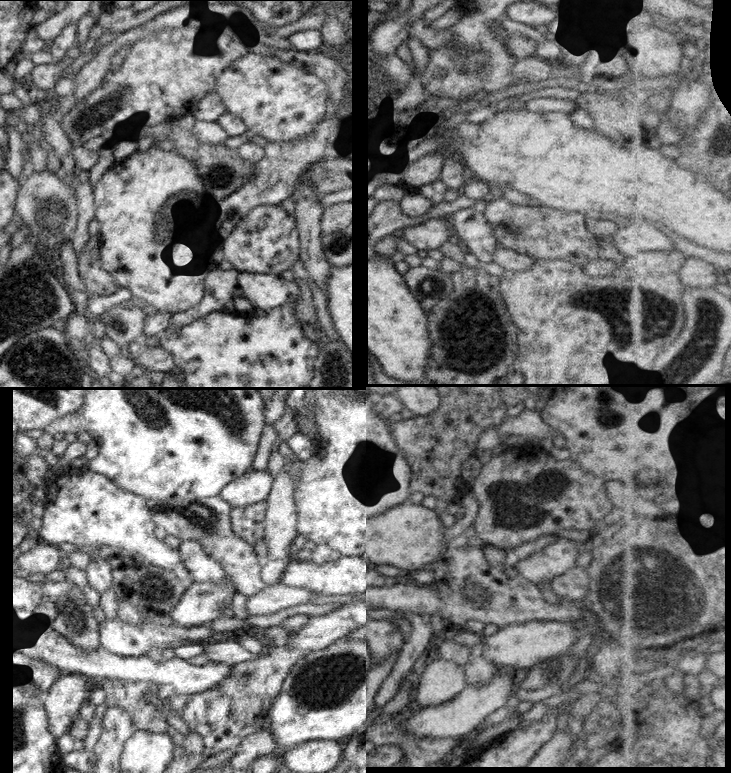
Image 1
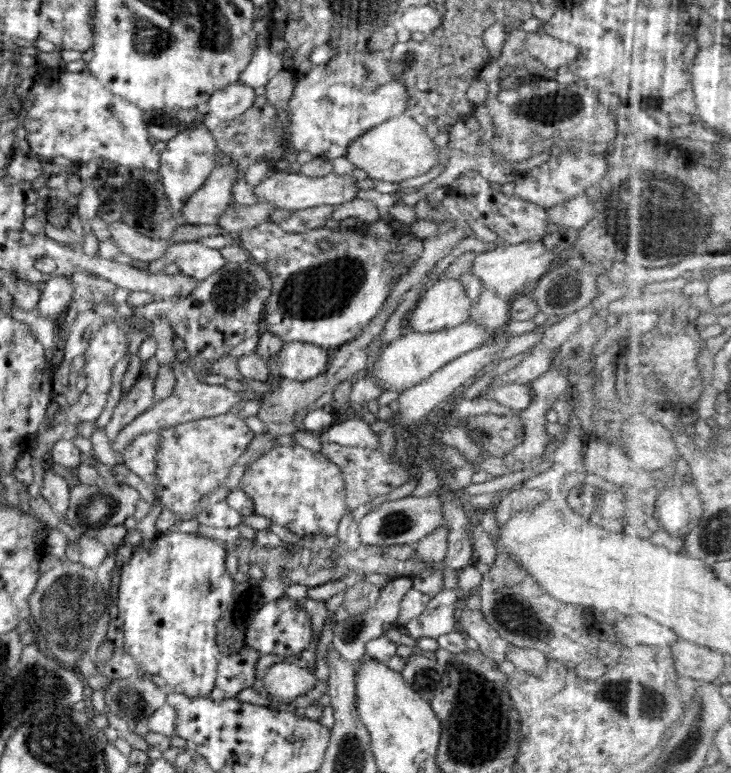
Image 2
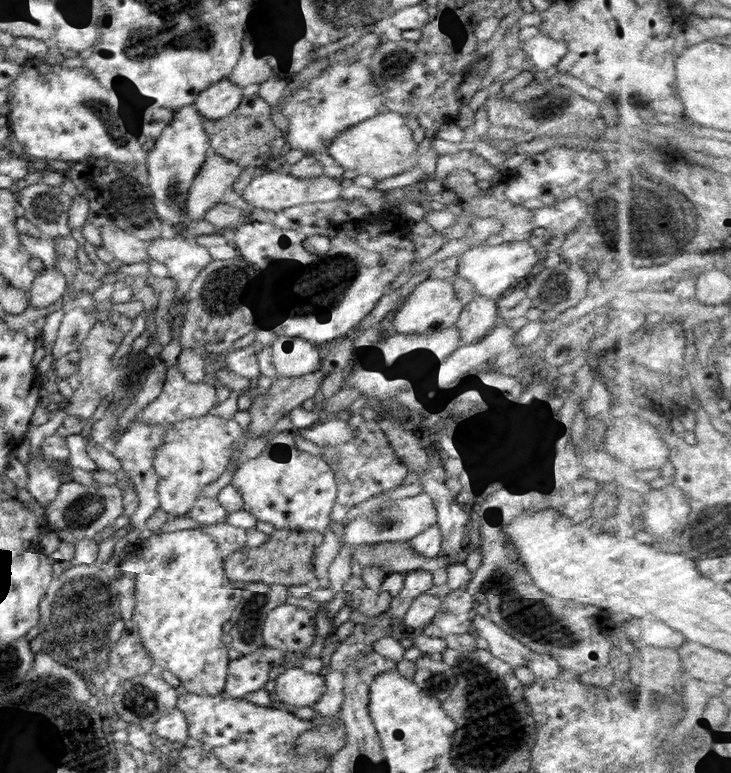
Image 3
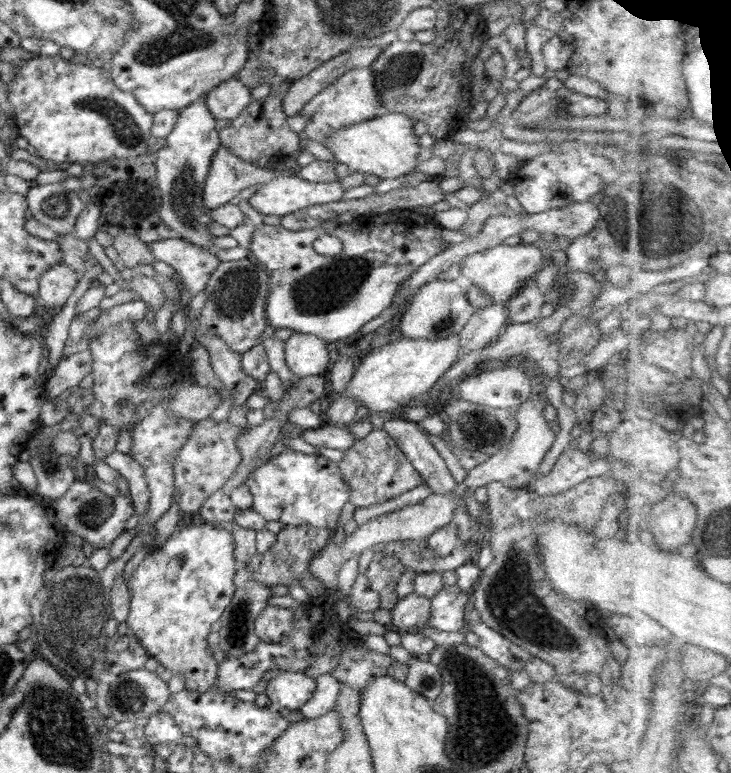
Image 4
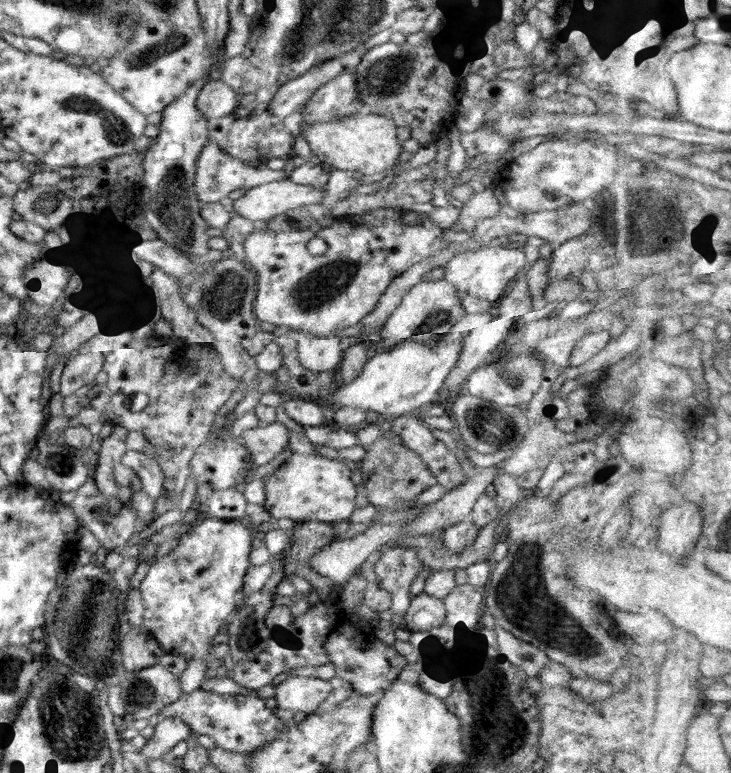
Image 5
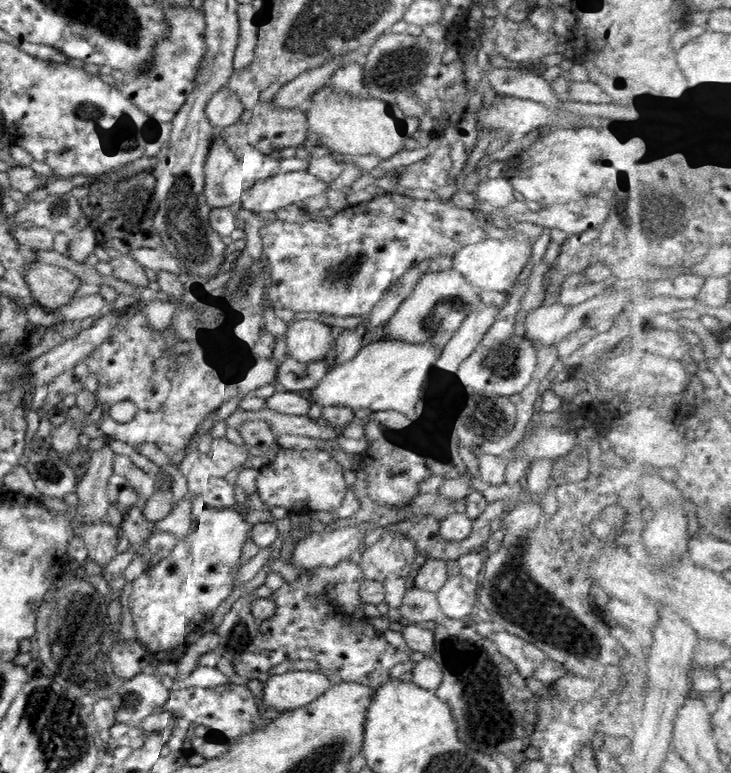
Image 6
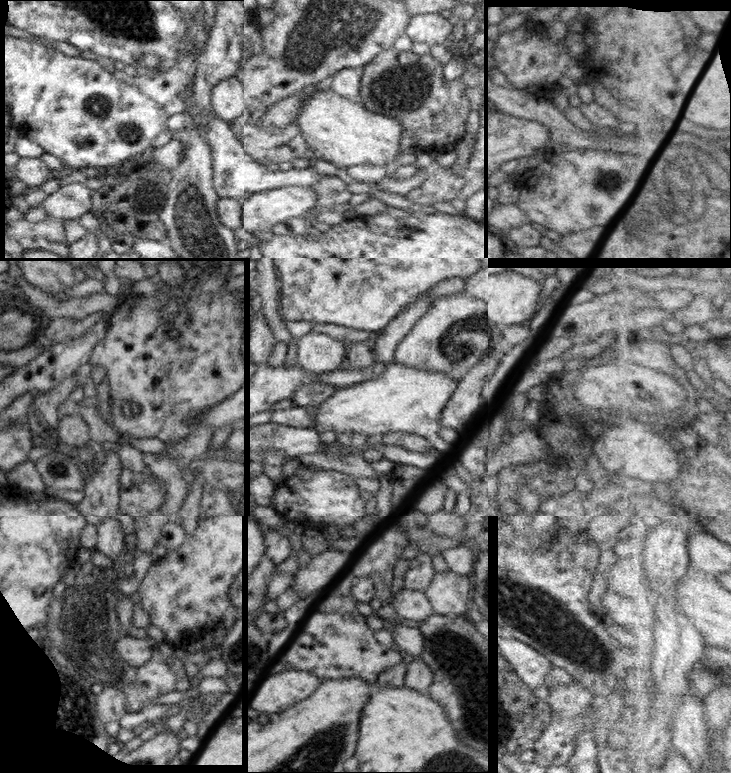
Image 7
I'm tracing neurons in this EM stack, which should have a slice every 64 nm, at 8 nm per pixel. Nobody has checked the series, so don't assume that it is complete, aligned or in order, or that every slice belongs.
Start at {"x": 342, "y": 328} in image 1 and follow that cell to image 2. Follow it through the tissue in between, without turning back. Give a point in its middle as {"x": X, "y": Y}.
{"x": 404, "y": 732}

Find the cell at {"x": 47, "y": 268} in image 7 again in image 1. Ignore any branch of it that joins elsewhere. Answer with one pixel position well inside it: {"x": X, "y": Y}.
{"x": 64, "y": 701}

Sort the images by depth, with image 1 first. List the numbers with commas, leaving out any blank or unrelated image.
1, 2, 3, 4, 5, 6, 7

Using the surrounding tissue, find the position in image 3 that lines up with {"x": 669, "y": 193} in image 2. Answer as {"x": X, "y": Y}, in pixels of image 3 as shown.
{"x": 659, "y": 192}

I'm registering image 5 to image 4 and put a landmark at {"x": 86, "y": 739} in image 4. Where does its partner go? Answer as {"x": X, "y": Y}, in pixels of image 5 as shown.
{"x": 97, "y": 738}

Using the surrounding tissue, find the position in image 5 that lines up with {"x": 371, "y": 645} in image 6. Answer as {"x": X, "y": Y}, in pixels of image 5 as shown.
{"x": 380, "y": 653}

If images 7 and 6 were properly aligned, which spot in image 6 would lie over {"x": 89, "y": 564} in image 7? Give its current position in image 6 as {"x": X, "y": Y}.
{"x": 80, "y": 575}

